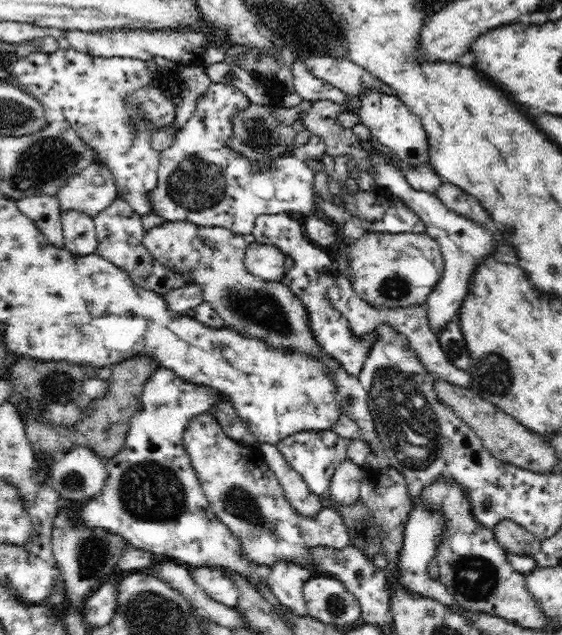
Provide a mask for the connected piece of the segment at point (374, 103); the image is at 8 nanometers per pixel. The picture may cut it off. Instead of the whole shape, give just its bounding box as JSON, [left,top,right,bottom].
[357,90,429,167]

